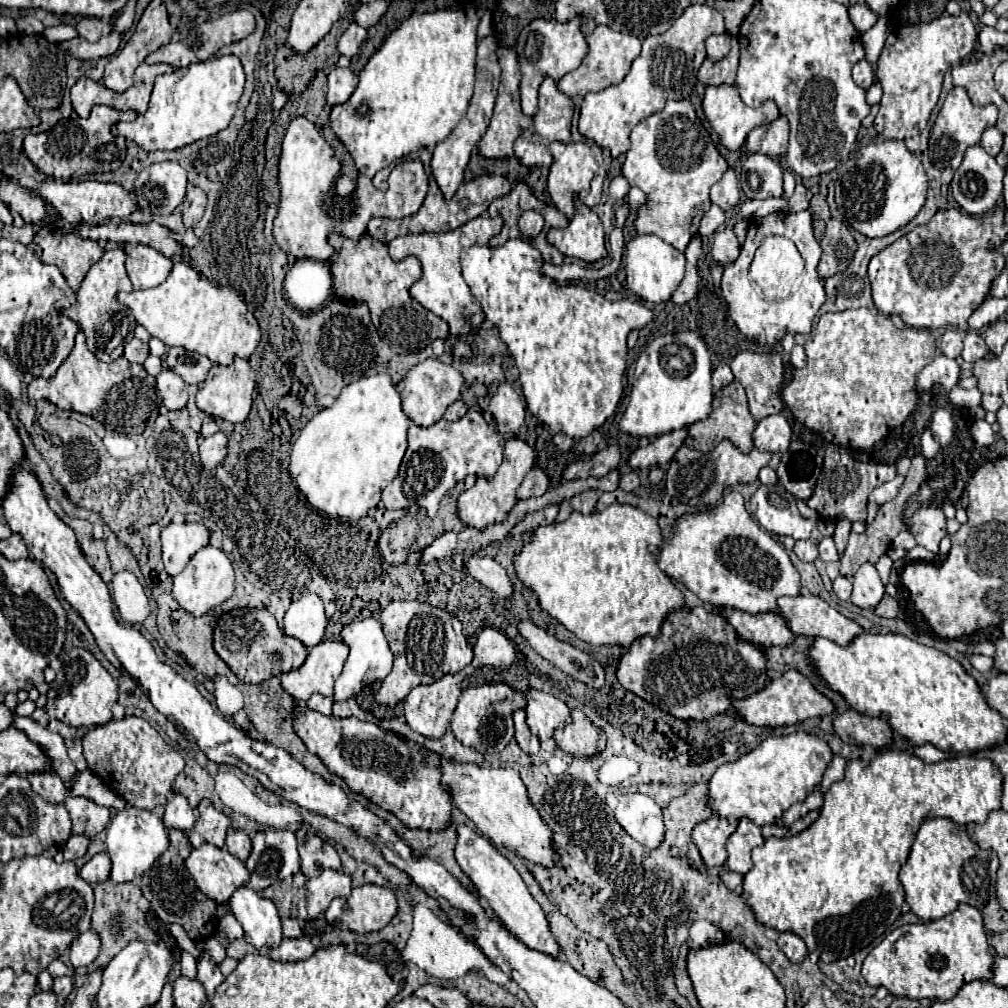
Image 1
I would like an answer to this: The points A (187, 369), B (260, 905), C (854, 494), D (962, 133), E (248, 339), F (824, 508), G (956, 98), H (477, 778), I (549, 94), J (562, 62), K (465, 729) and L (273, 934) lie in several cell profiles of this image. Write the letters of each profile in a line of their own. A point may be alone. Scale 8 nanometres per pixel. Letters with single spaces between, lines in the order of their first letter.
A
B L
C F
D G
E
H
I
J
K

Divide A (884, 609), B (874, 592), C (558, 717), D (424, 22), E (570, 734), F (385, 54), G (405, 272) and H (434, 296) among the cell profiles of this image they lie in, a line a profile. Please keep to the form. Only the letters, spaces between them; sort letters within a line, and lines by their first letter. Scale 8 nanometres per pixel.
A
B
C
D F
E
G
H

